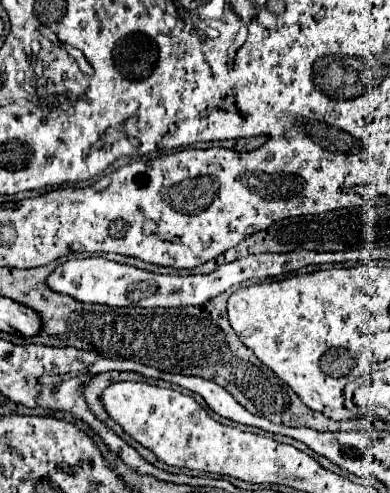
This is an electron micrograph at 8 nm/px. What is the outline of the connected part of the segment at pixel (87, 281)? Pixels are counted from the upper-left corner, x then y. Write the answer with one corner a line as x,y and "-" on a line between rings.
288,252
288,254
250,254
230,264
218,266
212,274
206,276
170,276
170,274
152,274
140,270
136,266
110,262
100,256
92,258
72,258
64,264
56,266
56,270
48,276
46,284
50,290
58,294
66,294
70,298
80,298
86,304
108,304
112,307
138,306
142,308
178,308
178,306
202,306
206,300
218,296
220,292
238,288
246,280
260,280
260,278
274,278
282,274
296,272
310,264
330,264
330,262
346,262
350,260
350,252

